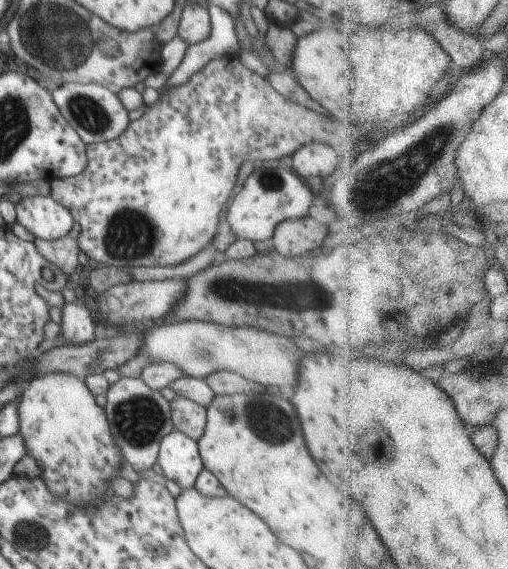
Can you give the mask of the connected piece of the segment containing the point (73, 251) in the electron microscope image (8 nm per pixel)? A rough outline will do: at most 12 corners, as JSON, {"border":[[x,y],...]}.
{"border":[[69,235],[36,238],[43,258],[67,276],[79,266],[80,248]]}

